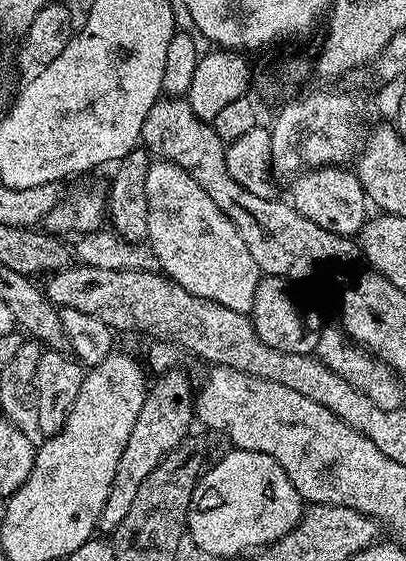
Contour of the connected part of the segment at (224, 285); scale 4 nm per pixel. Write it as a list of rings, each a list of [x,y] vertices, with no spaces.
[[[156,159],[150,163],[146,174],[146,198],[149,201],[146,243],[156,256],[159,270],[196,297],[206,297],[218,305],[226,305],[226,309],[251,312],[254,293],[262,278],[260,266],[254,257],[250,257],[250,249],[246,249],[246,241],[242,241],[234,221],[230,221],[230,217],[218,209],[210,193],[206,193],[206,189],[202,189],[202,185],[198,185],[198,181],[186,173],[186,169],[168,159]]]

